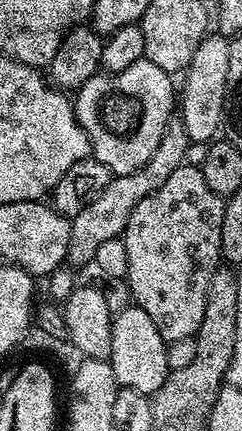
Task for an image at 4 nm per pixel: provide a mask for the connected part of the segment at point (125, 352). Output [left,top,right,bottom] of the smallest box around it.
[108,305,171,397]

